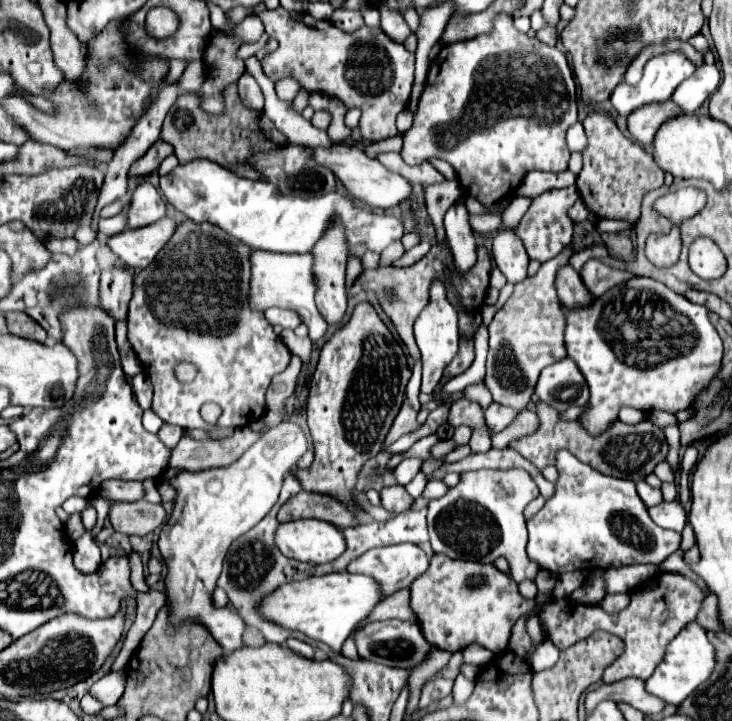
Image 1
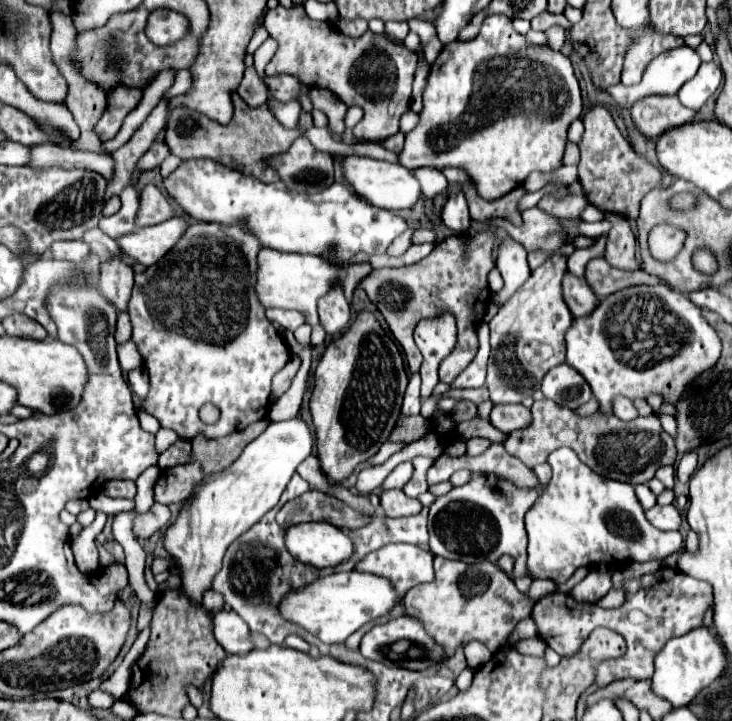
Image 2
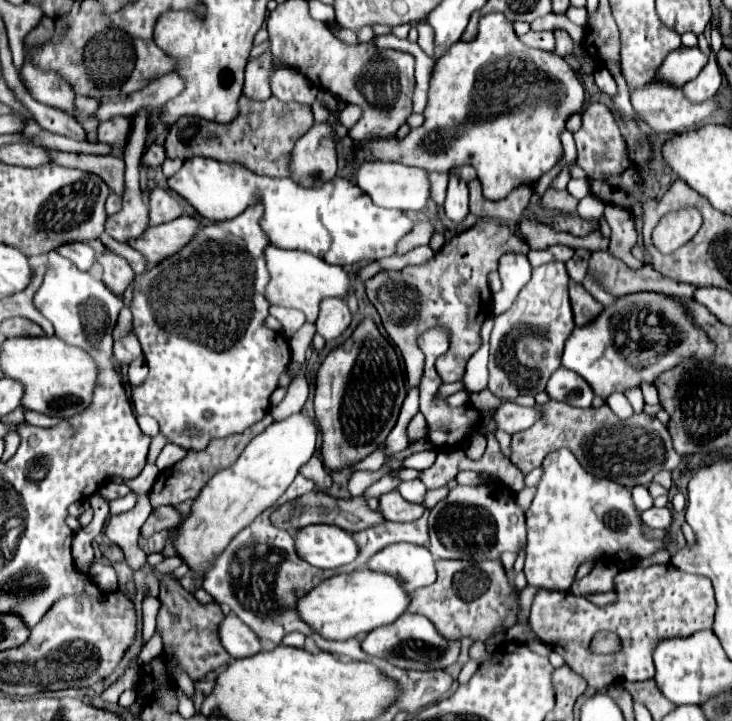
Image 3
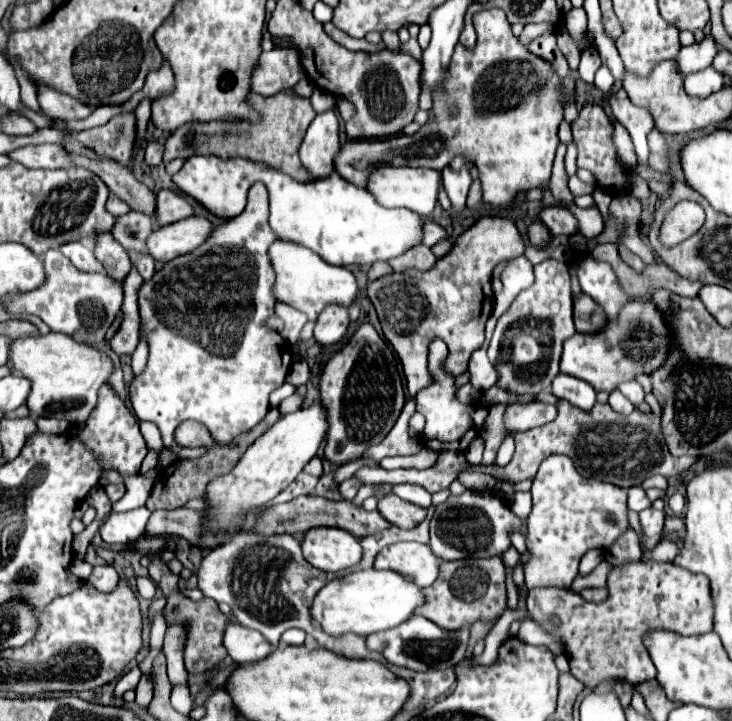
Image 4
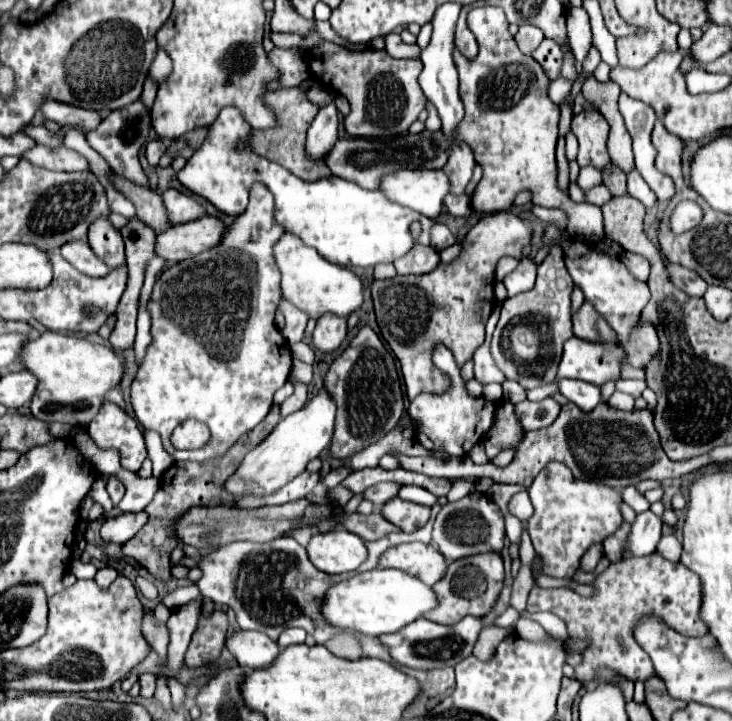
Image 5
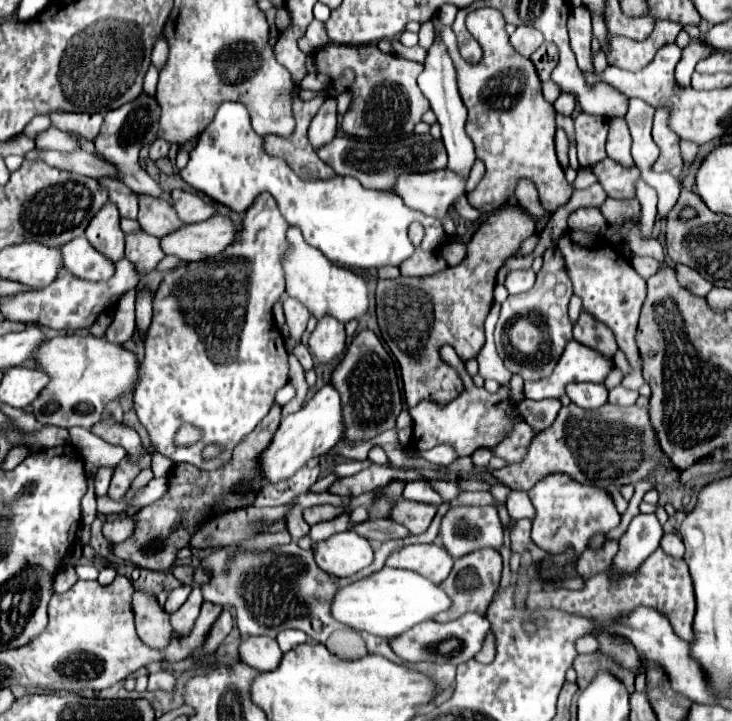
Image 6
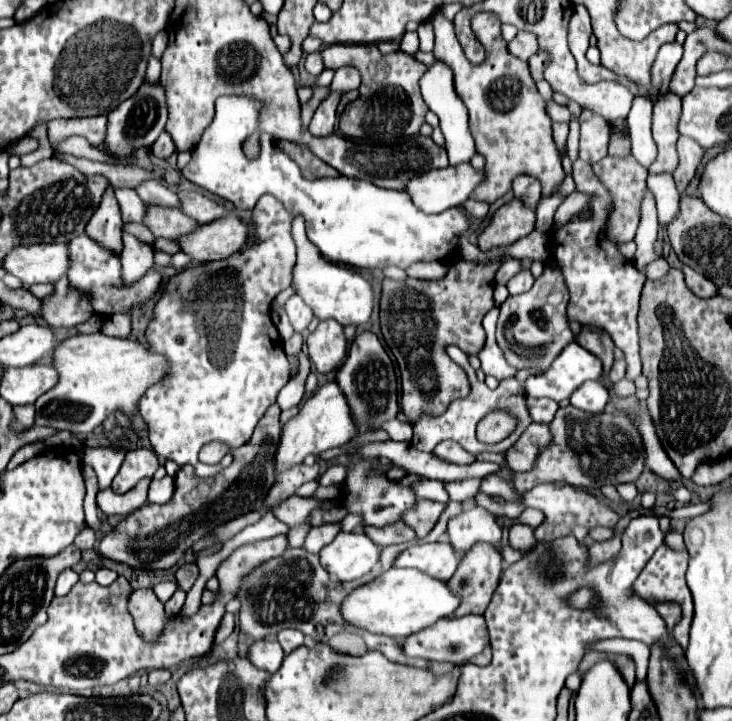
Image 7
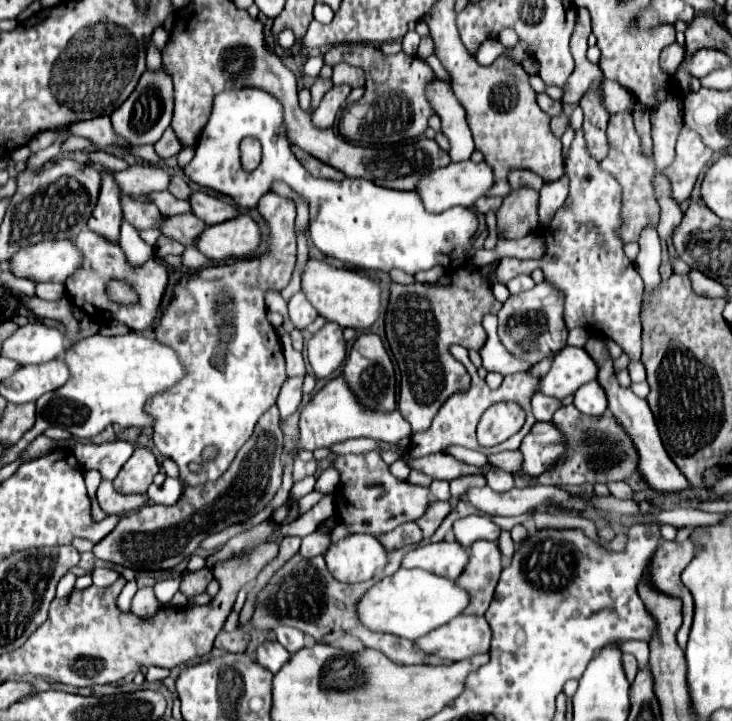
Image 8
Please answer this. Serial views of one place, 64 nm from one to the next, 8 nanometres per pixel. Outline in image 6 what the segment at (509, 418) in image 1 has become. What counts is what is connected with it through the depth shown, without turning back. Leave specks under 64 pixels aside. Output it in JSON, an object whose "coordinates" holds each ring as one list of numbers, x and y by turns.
{"coordinates":[[524,398,520,402,520,412,524,412,526,424,532,424,536,430,548,428,560,410,560,400,530,400]]}

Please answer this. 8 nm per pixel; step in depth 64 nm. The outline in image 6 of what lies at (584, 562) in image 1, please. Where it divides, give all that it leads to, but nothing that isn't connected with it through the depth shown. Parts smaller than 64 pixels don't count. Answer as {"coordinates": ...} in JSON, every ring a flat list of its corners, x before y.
{"coordinates":[[552,474,540,480,540,484,530,490,530,500,536,512,532,520,531,538,536,546,546,552,564,552,564,548,572,544,576,554,582,554,592,534,606,534,620,524,620,514,606,490,576,484,564,474]]}

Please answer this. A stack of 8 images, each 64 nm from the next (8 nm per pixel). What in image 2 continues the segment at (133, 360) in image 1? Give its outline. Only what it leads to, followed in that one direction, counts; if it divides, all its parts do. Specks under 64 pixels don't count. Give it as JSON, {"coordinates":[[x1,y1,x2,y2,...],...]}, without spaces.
{"coordinates":[[128,340,124,344,118,344,118,360,120,360,120,366,124,372,130,372,132,368,140,366,142,364,142,356,138,352,138,346]]}

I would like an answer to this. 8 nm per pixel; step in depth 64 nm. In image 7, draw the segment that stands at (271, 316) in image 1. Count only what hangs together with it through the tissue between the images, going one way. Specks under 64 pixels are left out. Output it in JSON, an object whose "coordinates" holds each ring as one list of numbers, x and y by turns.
{"coordinates":[[298,295,290,297,284,308,286,308,288,318,290,318,290,322,292,322,292,326,294,326,296,332,304,332,304,330,308,328,310,320,314,318,312,308,308,308,308,306,304,304,304,300]]}

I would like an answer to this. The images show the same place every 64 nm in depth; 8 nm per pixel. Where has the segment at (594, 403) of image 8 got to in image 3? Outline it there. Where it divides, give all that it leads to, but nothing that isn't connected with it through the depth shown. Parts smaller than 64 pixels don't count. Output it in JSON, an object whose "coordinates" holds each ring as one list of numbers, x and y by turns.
{"coordinates":[[562,366,548,380,546,392,550,394,552,400,560,400,560,402,566,400,568,404,572,404,576,408,590,408,592,398,594,398,594,392,588,386,588,382,582,380,580,376,576,376,574,372,568,372]]}

